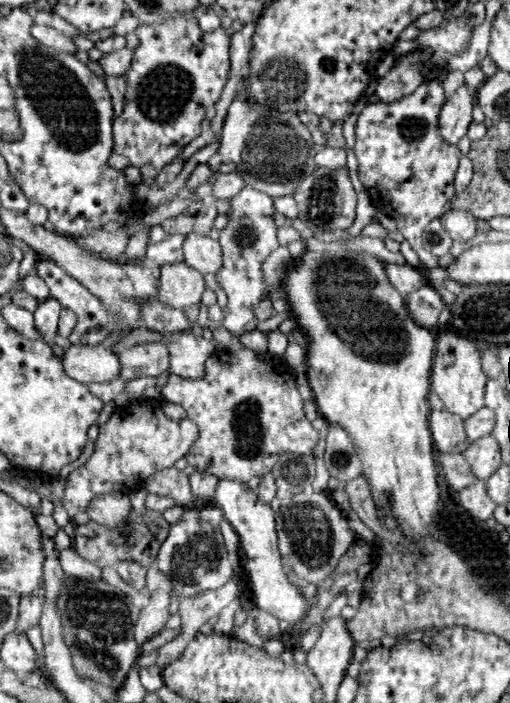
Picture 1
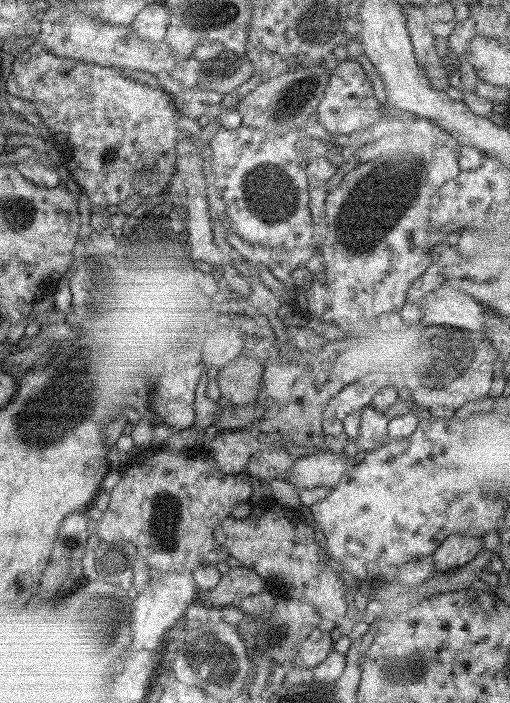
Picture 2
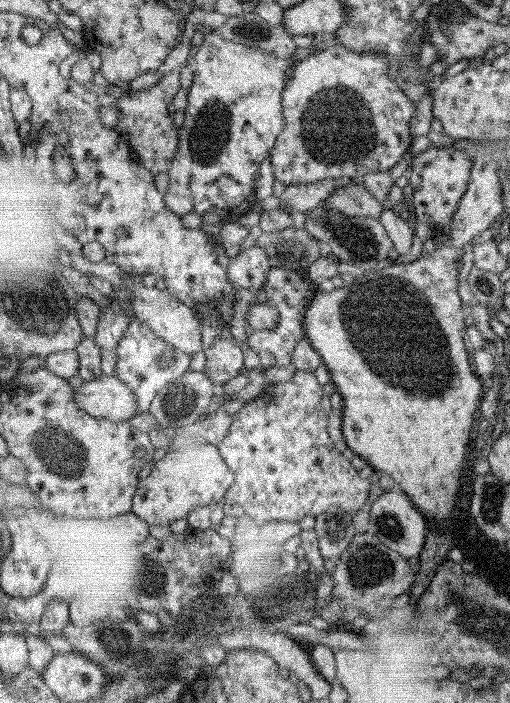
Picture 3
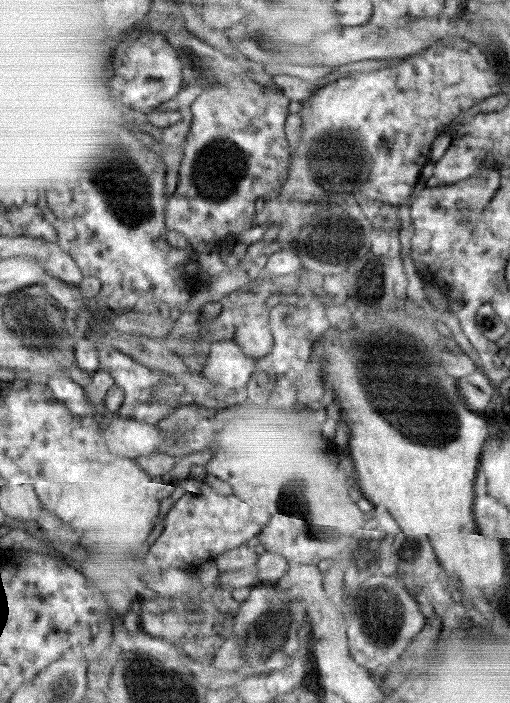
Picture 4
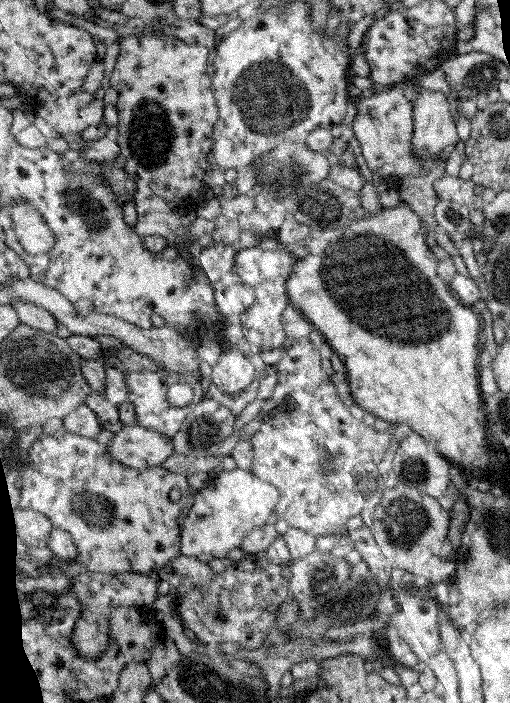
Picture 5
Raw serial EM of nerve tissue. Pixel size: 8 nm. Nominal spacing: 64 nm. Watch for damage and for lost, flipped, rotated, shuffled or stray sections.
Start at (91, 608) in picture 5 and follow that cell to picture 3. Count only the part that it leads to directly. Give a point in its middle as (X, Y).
(37, 539)

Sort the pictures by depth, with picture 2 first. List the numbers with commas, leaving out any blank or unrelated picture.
2, 1, 4, 5, 3

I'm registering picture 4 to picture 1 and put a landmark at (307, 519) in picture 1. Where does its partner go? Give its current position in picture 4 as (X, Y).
(375, 602)

